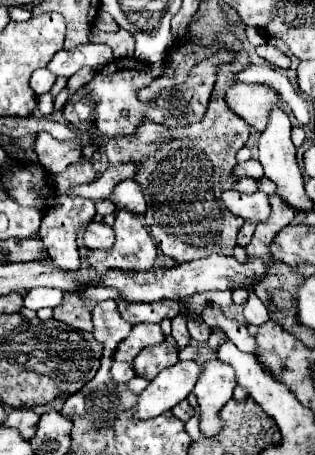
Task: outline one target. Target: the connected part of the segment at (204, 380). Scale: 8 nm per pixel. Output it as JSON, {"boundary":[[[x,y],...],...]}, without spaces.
{"boundary":[[[206,360],[202,364],[200,378],[194,386],[194,394],[200,404],[200,430],[204,436],[218,434],[222,422],[218,410],[232,398],[236,380],[232,368],[220,360]]]}

